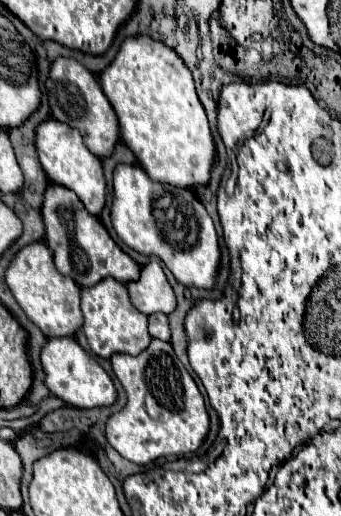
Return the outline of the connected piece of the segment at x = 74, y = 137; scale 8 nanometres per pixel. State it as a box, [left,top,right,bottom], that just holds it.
[36,119,106,215]

